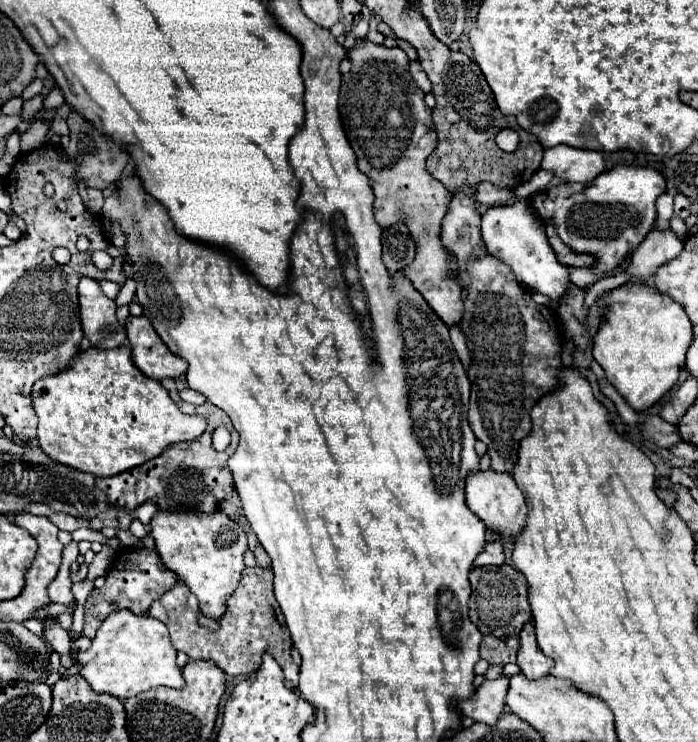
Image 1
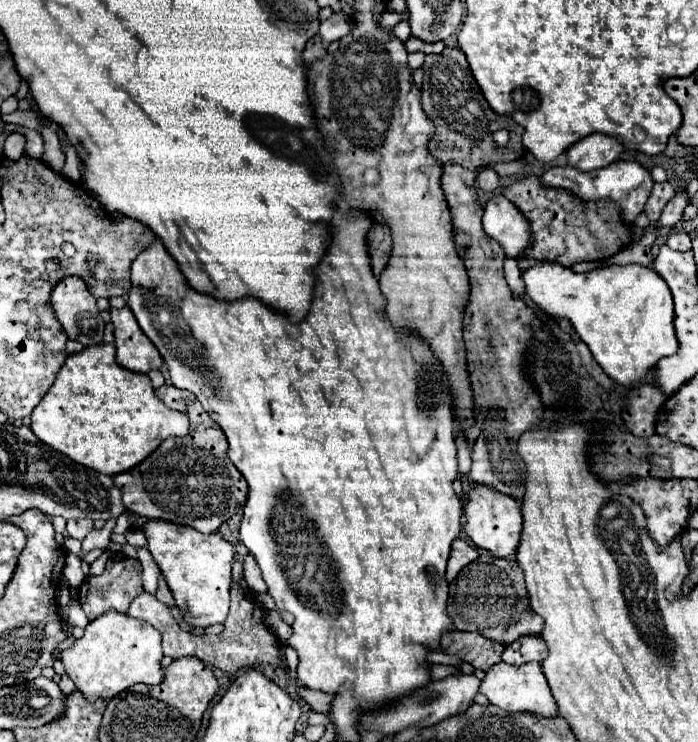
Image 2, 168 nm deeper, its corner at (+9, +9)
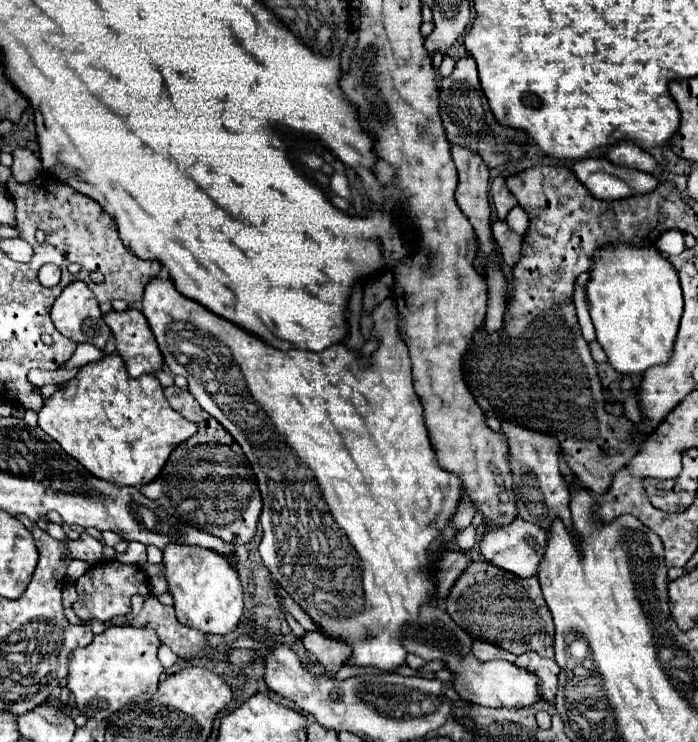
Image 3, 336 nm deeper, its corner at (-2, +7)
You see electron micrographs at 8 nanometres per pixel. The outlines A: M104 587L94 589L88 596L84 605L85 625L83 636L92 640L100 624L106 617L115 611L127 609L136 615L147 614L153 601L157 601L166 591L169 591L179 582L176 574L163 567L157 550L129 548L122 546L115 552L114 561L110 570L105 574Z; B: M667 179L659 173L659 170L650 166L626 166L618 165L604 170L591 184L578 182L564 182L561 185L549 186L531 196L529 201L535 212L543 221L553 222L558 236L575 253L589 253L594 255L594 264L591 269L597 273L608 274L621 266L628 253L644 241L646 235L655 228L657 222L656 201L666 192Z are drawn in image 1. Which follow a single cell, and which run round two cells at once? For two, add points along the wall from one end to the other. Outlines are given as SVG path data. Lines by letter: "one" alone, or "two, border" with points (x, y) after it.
A: one
B: one

